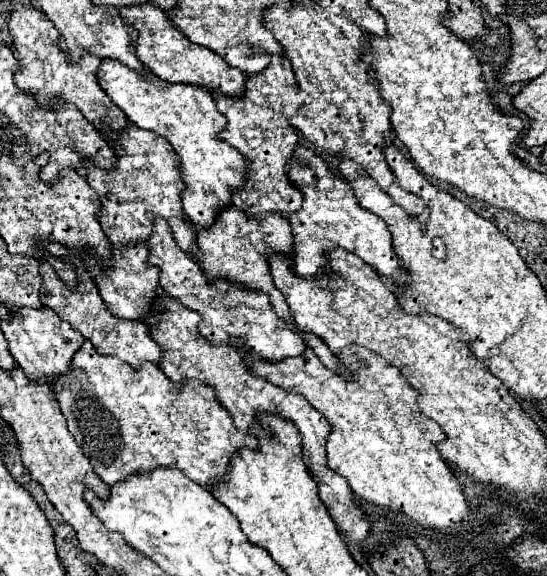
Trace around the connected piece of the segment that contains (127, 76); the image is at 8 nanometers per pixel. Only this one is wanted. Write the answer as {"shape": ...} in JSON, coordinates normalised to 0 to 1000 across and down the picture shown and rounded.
{"shape":[[[190,104],[179,128],[190,160],[245,219],[300,236],[318,264],[325,264],[333,285],[329,302],[340,319],[333,333],[333,361],[344,378],[366,396],[395,389],[402,368],[424,358],[424,337],[450,323],[450,302],[457,299],[457,281],[417,247],[399,240],[417,212],[413,201],[402,198],[395,174],[369,153],[300,142],[278,125],[263,132],[212,104]]]}

